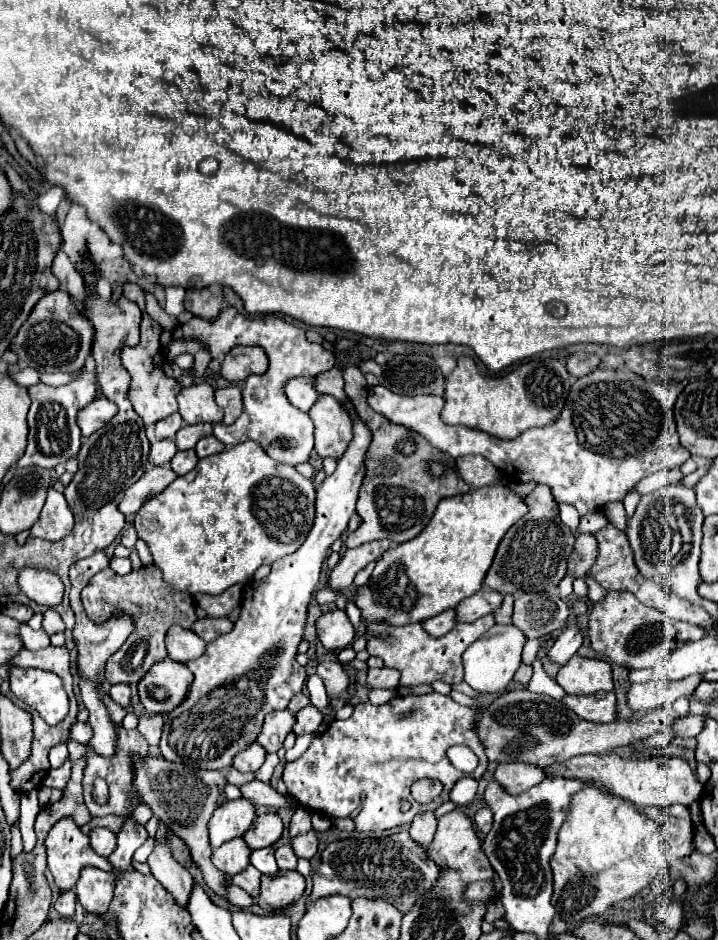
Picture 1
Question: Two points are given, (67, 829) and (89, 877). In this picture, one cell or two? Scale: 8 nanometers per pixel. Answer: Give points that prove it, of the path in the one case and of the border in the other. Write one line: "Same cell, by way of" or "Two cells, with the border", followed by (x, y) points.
Two cells, with the border (75, 889), (80, 877), (80, 872), (85, 867), (93, 866), (94, 868), (99, 868), (105, 871), (111, 871)

